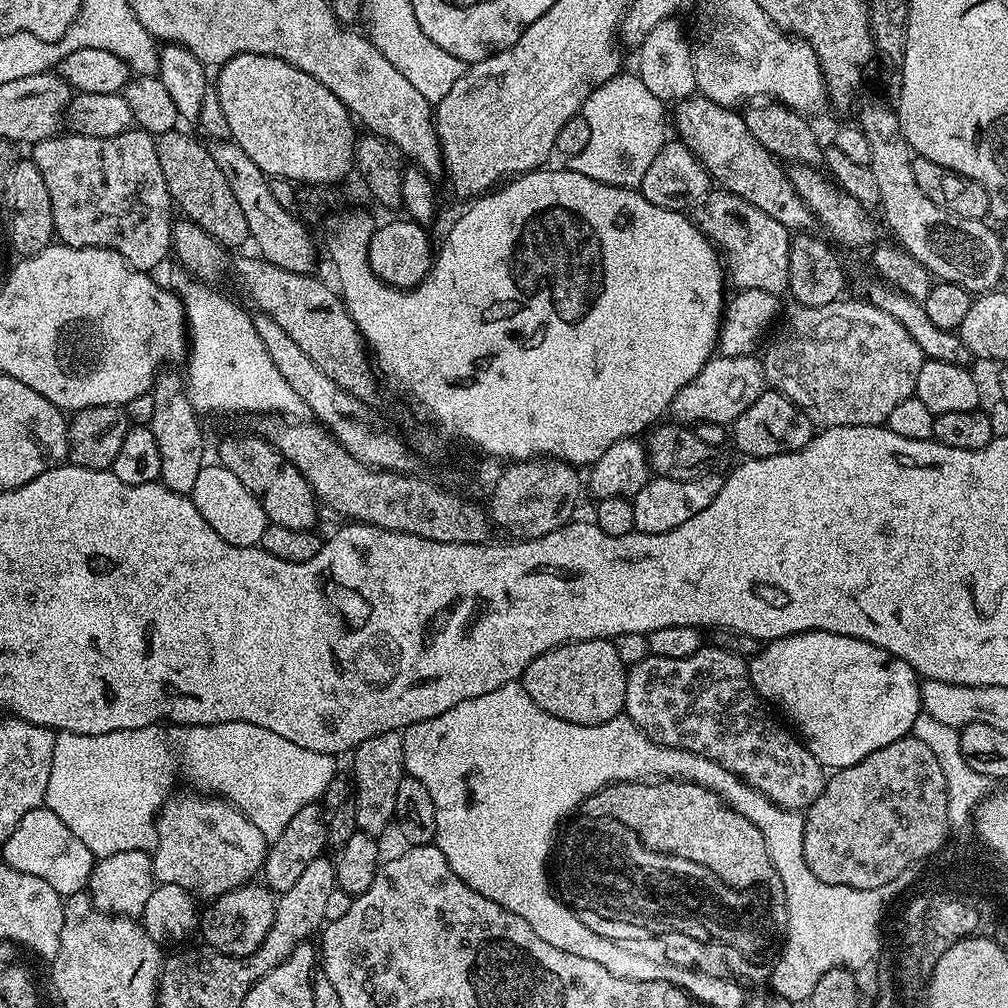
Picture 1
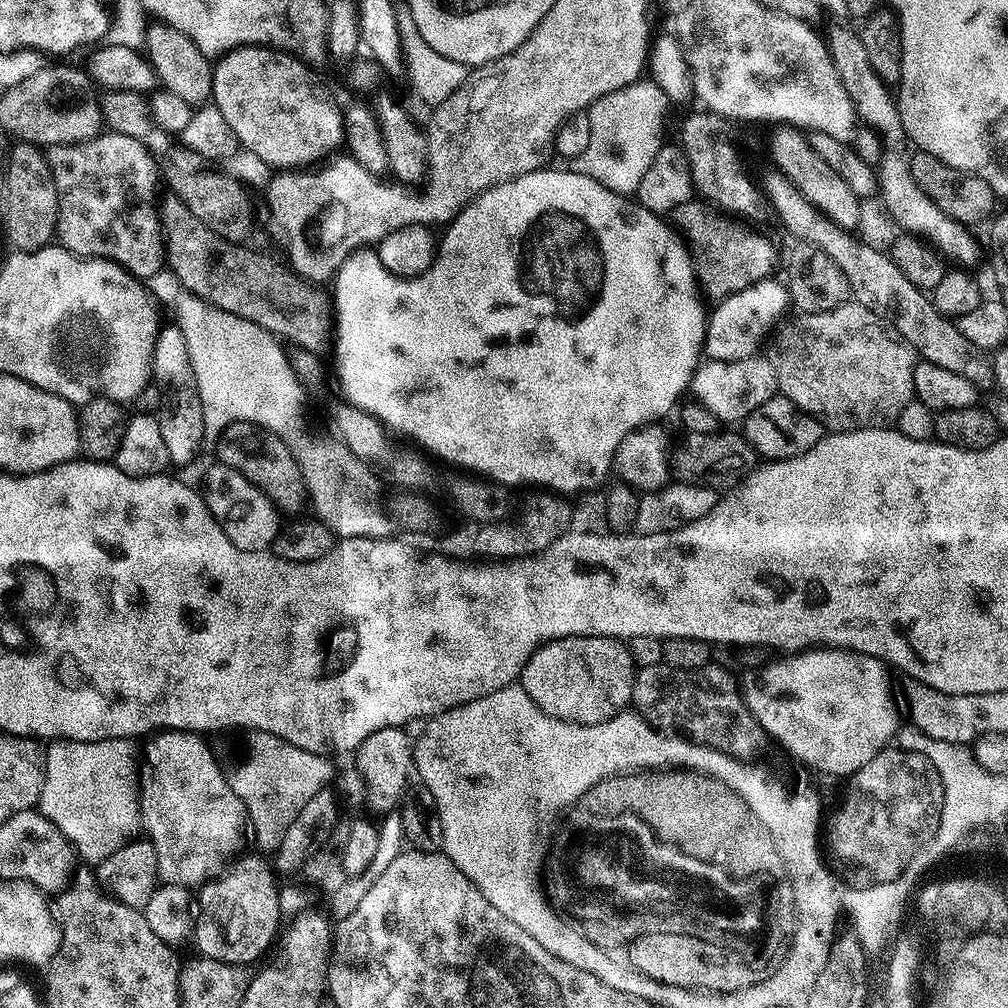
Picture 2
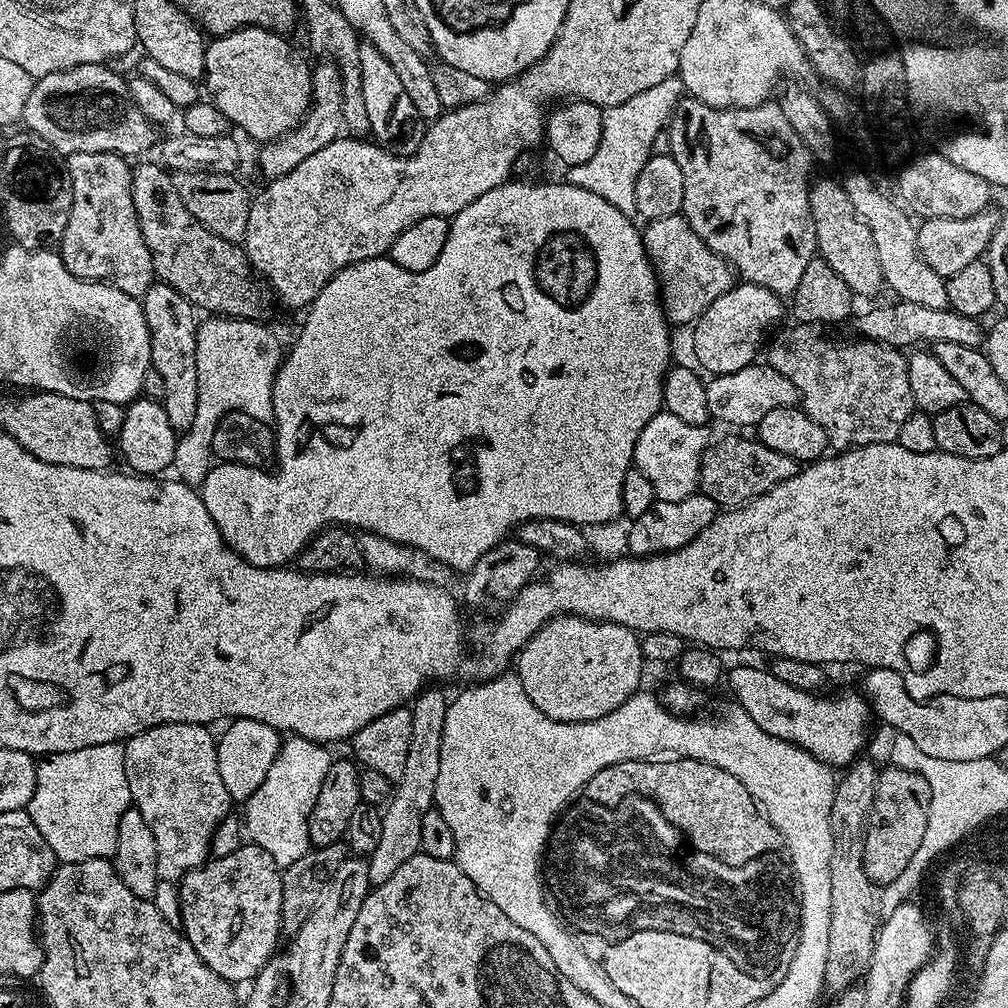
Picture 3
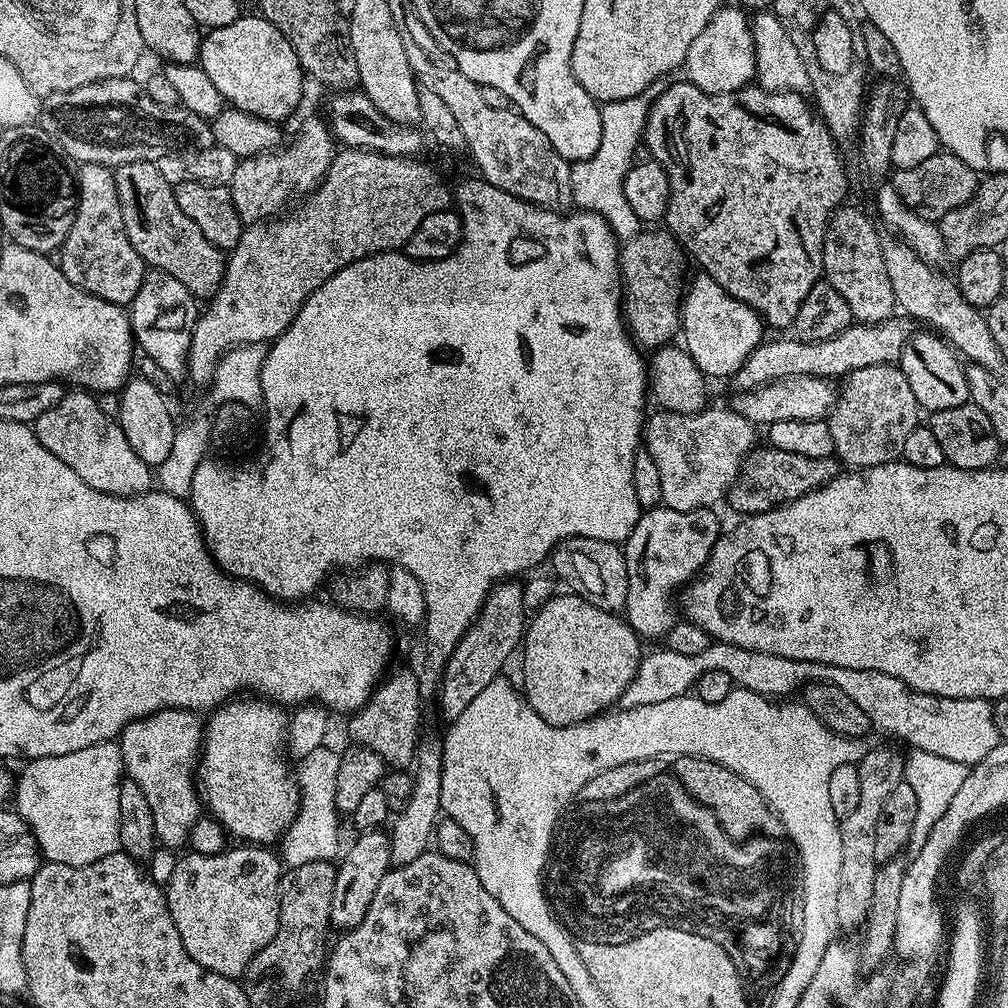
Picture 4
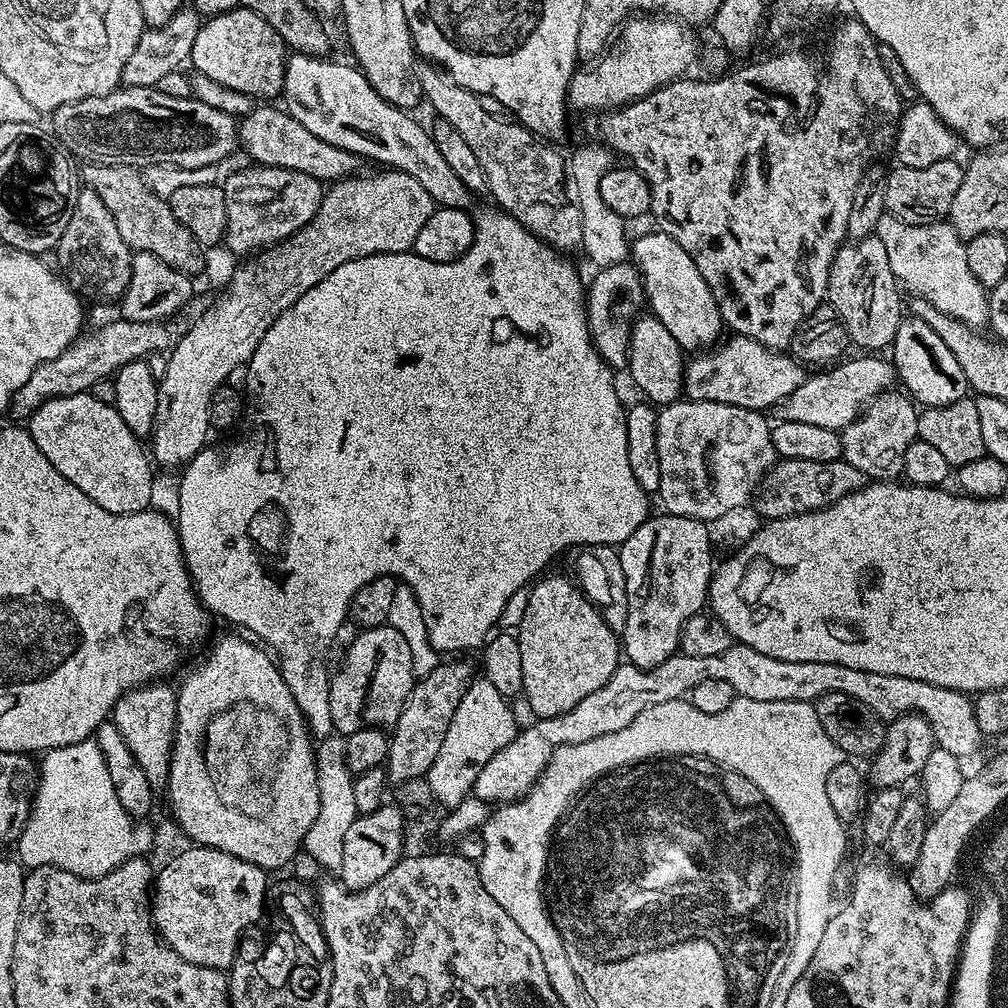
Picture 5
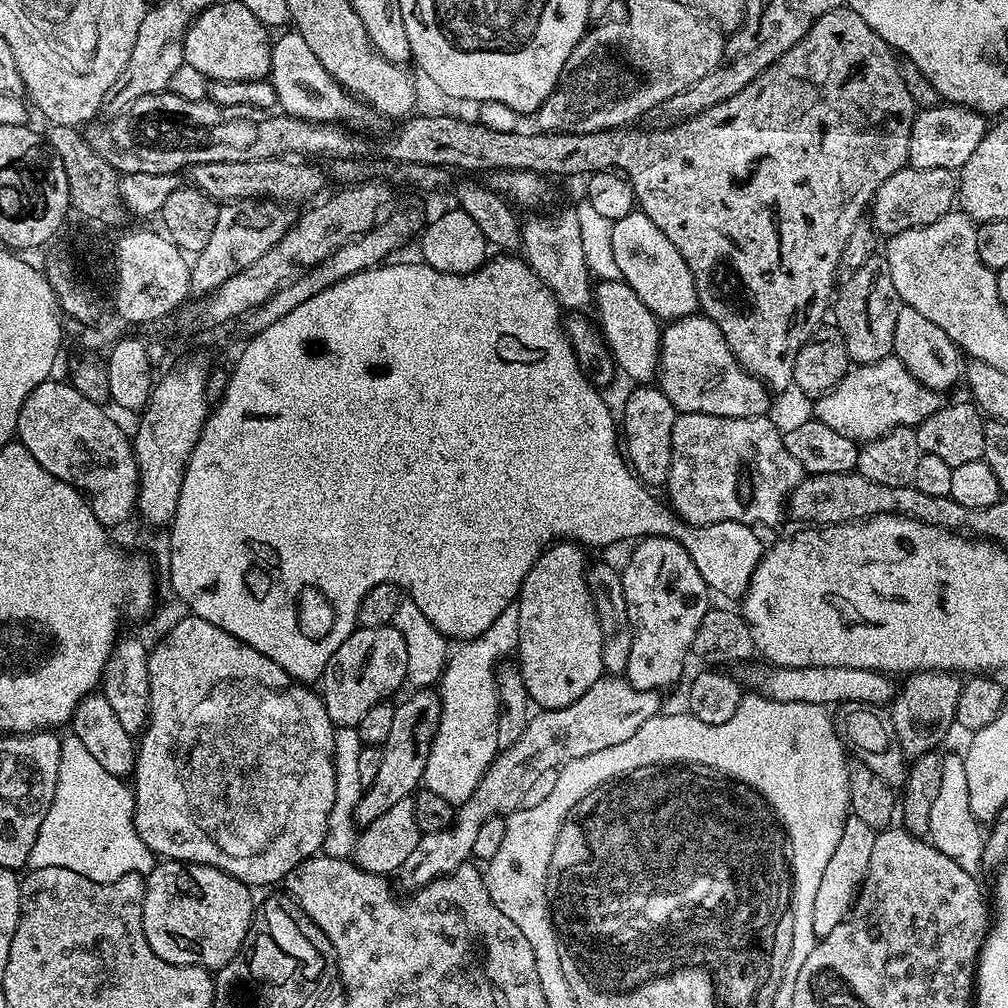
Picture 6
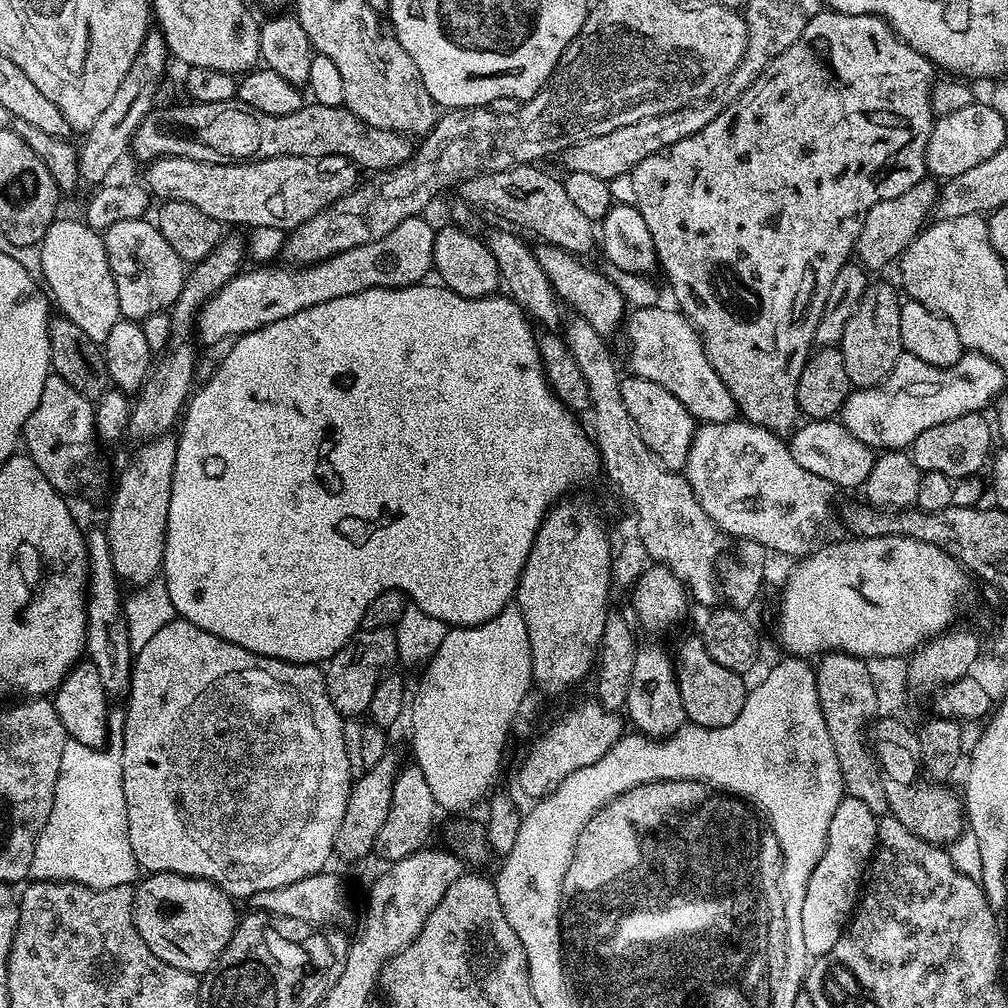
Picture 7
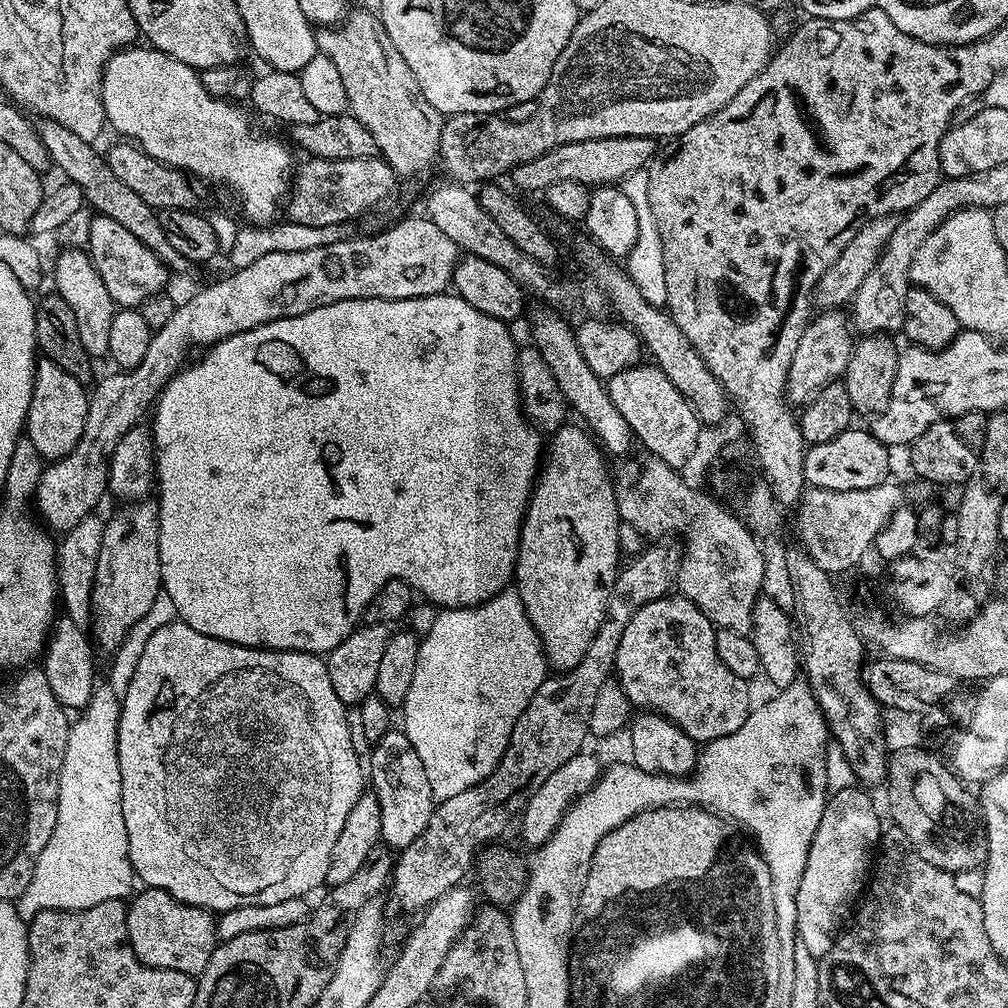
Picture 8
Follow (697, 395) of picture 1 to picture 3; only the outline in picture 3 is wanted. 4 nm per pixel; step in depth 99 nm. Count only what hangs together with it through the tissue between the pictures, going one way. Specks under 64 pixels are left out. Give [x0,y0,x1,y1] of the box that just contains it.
[706,362,800,430]

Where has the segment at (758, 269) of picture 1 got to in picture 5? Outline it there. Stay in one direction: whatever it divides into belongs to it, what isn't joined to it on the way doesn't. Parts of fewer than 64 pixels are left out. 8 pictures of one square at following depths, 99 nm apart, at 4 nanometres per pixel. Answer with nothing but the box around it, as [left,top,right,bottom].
[586,262,646,370]

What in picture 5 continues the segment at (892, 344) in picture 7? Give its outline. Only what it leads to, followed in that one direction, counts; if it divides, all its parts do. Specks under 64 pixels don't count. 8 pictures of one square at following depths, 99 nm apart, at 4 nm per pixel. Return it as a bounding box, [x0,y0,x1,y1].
[826,234,902,350]

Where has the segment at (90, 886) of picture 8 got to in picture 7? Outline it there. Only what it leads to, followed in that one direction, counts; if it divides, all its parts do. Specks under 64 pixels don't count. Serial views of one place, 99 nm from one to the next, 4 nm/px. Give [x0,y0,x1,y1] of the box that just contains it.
[29,738,141,888]

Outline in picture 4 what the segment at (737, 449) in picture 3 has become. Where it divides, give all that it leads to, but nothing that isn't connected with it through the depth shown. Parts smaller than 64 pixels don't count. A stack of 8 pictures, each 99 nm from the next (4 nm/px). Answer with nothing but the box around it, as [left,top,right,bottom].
[726,446,841,516]

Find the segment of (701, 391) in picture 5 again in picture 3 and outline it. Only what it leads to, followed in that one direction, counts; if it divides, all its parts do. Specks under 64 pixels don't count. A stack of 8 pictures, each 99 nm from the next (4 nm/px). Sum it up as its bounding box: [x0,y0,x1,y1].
[856,300,986,350]

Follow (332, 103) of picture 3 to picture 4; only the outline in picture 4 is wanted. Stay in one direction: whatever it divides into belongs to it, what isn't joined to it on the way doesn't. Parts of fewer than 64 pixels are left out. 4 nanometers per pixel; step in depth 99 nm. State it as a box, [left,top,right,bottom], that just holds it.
[230,116,338,225]

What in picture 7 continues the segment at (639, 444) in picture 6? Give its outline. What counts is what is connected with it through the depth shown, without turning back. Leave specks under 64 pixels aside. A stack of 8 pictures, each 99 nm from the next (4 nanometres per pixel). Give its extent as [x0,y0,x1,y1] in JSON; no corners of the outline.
[620,374,698,472]

